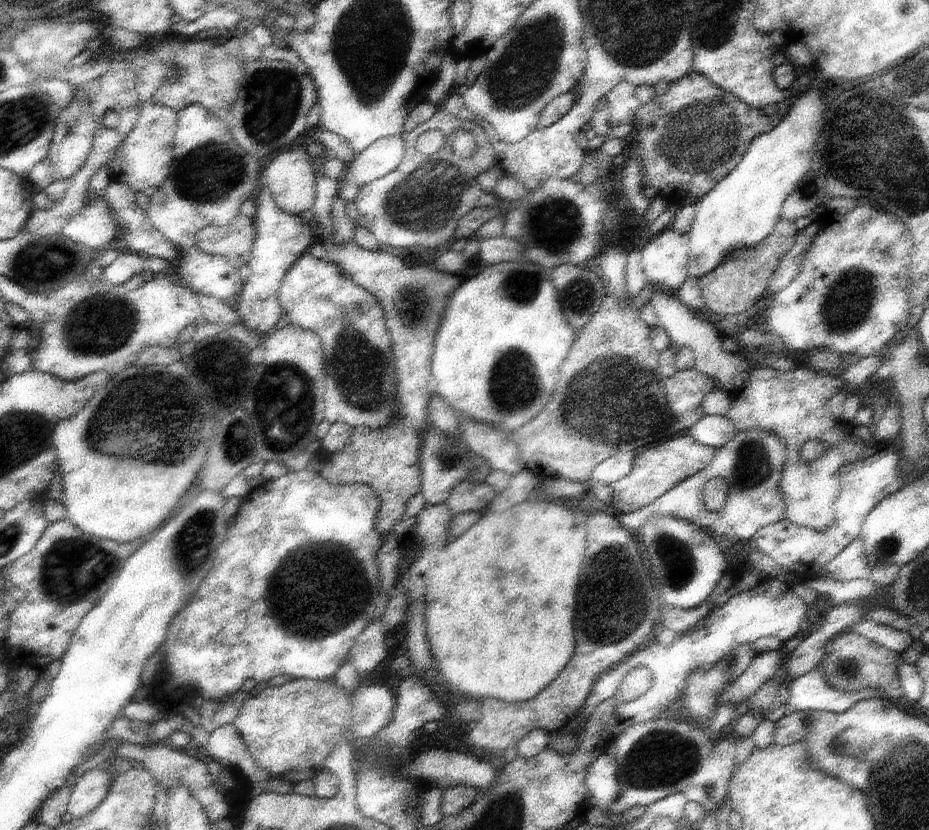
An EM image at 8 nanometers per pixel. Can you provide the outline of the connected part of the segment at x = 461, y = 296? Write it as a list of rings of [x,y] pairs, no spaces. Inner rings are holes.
[[[527,260],[479,264],[453,292],[437,330],[431,364],[431,374],[437,382],[435,390],[457,414],[465,414],[473,422],[501,428],[503,434],[511,436],[521,426],[529,424],[549,402],[575,338],[577,334],[561,312],[555,284],[545,268]]]

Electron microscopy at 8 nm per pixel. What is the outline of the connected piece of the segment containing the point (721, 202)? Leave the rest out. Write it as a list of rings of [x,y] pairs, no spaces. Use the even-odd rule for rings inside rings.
[[[817,90],[803,92],[785,118],[767,134],[757,136],[739,164],[729,172],[715,190],[697,202],[697,216],[687,232],[689,246],[689,276],[701,278],[713,272],[735,250],[747,250],[763,244],[781,220],[783,202],[795,190],[799,180],[807,176],[811,166],[813,146],[821,130],[821,114],[825,106]]]

